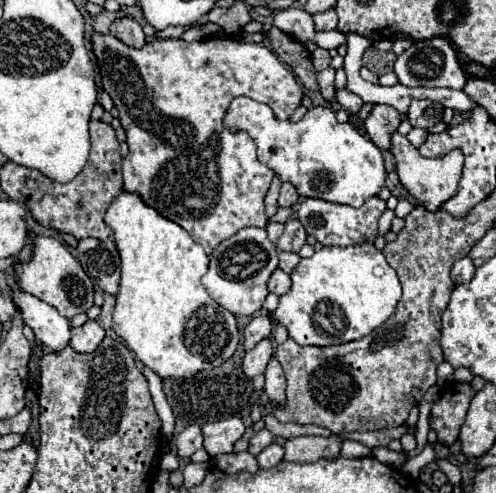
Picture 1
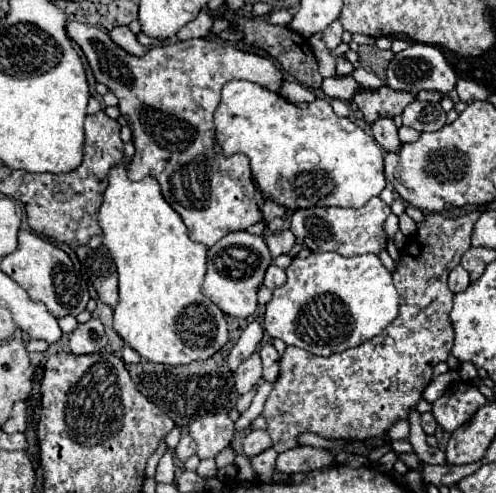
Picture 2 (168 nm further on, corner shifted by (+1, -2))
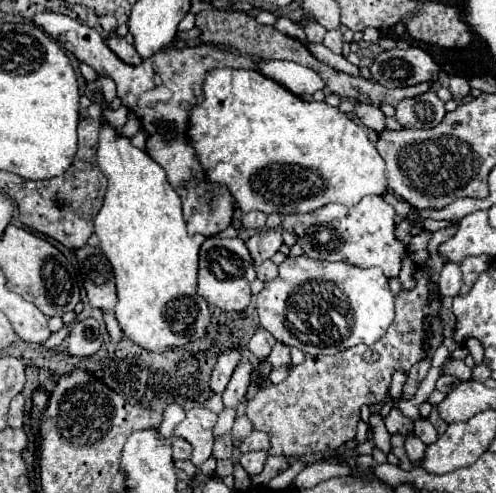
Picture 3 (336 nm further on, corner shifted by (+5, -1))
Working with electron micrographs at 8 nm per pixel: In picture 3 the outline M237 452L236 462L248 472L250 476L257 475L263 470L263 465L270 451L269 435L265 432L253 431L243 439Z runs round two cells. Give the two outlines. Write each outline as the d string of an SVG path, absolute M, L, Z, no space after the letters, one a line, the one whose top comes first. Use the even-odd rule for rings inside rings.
M253 431L250 436L243 439L237 452L246 454L251 451L270 451L269 435L265 432Z
M251 451L246 454L239 453L236 462L248 472L250 476L257 475L263 470L263 465L267 458L268 452L264 451Z

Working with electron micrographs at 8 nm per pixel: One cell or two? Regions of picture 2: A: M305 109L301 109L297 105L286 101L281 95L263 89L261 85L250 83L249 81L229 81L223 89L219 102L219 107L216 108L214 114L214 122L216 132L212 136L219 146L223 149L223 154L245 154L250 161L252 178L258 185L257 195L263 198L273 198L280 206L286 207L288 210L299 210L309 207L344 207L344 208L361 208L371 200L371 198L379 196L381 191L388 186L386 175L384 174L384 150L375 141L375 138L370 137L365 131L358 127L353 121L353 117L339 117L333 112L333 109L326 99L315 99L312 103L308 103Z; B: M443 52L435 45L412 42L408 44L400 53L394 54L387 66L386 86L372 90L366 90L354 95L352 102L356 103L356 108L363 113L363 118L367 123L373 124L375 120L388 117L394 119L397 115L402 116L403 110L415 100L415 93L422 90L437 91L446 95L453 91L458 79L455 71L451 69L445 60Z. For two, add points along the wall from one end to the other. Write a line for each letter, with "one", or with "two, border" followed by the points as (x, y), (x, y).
A: one
B: two, border (386, 86), (400, 90), (413, 94)

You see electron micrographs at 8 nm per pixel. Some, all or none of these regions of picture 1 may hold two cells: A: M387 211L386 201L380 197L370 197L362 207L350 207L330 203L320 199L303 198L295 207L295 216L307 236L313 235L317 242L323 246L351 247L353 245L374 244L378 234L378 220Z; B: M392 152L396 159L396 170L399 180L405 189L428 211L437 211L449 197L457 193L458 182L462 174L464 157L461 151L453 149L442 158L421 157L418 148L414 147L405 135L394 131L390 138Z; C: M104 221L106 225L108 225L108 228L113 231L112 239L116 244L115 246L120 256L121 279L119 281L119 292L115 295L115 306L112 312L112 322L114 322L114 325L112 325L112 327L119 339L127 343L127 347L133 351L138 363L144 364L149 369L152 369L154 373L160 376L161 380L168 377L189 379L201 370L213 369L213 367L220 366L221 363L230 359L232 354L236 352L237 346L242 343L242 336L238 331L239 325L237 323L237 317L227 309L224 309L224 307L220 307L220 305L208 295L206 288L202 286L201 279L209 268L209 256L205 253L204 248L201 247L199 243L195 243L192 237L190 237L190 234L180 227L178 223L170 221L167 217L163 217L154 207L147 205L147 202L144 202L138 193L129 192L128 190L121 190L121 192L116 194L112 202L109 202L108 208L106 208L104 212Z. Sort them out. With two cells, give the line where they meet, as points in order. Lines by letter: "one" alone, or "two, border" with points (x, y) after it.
A: one
B: one
C: one

